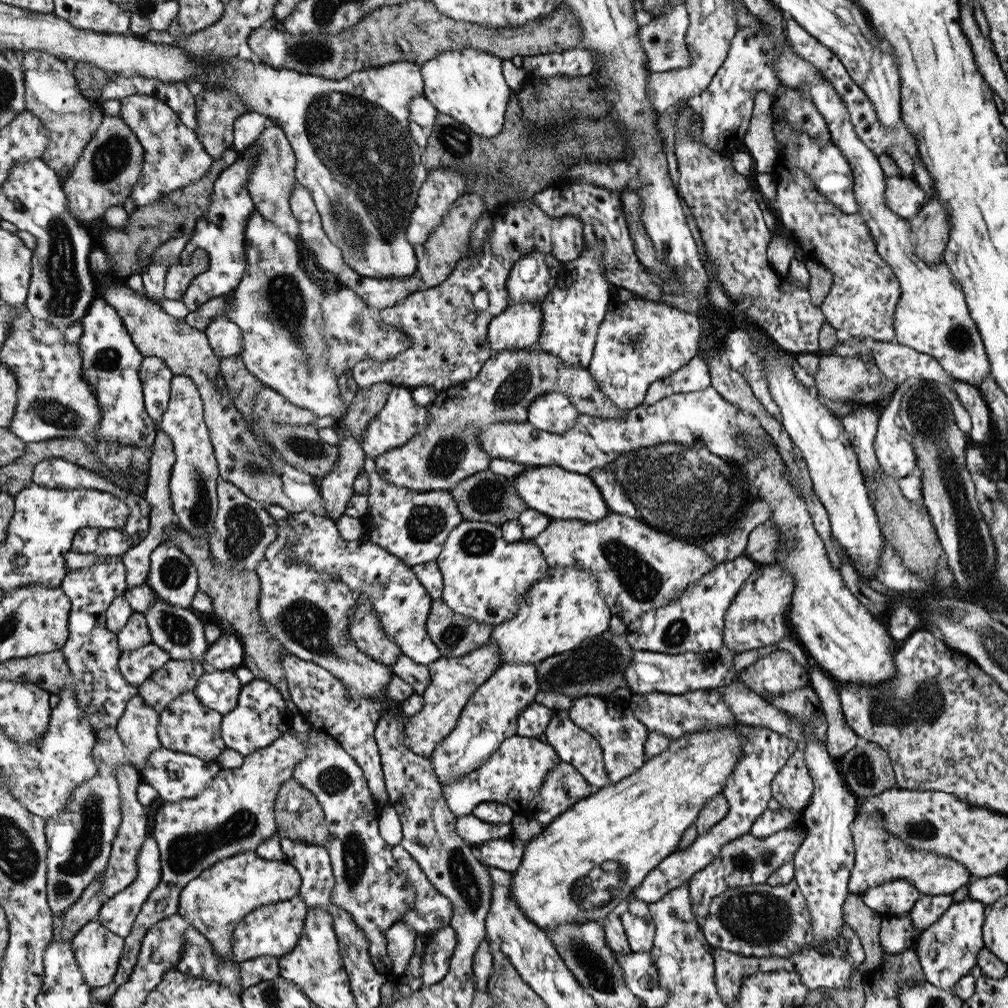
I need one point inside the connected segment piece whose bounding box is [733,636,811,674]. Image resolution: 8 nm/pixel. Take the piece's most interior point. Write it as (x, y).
(747, 659)

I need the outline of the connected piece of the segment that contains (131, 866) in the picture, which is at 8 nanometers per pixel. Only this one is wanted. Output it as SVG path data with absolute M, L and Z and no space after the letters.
M121 766L117 770L117 784L119 784L119 794L121 794L121 816L123 816L123 824L121 828L117 830L119 836L115 836L113 840L113 846L111 846L111 856L109 856L109 862L107 862L107 868L105 868L105 876L103 876L103 886L101 886L101 892L103 892L103 902L107 902L109 898L113 898L117 892L129 888L131 882L137 880L137 854L141 852L141 846L145 842L145 838L149 838L149 834L145 832L147 830L147 814L145 814L145 808L137 802L137 786L141 784L141 776L139 776L139 770L133 768L133 766Z

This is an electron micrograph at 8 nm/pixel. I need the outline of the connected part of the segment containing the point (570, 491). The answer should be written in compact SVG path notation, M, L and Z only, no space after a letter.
M535 466L525 468L521 474L513 476L513 488L517 496L527 504L527 510L539 510L551 516L551 520L601 520L607 516L609 506L599 490L599 486L587 474L569 472L561 466Z

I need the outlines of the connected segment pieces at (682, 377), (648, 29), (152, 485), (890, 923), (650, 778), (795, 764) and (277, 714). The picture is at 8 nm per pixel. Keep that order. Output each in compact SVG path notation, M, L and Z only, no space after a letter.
M701 356L693 358L689 366L679 370L677 374L669 376L669 384L673 388L673 394L685 394L685 392L701 392L711 386L711 376L705 360Z
M675 6L671 12L653 18L639 28L639 44L647 54L649 74L685 68L691 64L685 34L689 28L689 14L685 6Z
M157 432L157 446L153 448L153 456L149 456L149 468L147 468L147 492L145 492L145 500L149 502L151 506L151 512L149 512L149 534L143 542L139 542L137 546L133 546L129 552L121 554L119 558L123 560L125 568L127 568L127 580L129 580L129 588L135 588L135 586L141 586L141 584L147 584L147 576L149 576L149 558L151 558L151 552L165 542L165 526L171 526L171 524L177 524L177 516L175 516L175 510L173 510L173 504L171 504L171 490L169 490L169 476L171 476L171 468L173 468L173 462L175 462L175 454L171 450L171 442L167 440L165 434Z
M911 914L887 916L879 926L879 944L885 954L915 952L923 930L915 930Z
M743 724L735 730L711 730L683 736L677 742L671 740L669 748L647 760L637 774L613 786L603 786L543 828L543 832L525 846L519 870L511 872L511 900L519 906L521 916L547 932L561 924L581 926L585 922L603 922L609 914L617 912L645 876L679 850L681 834L697 822L709 798L725 790L725 782L743 754L741 728Z
M797 748L795 754L785 762L783 770L775 774L771 798L775 798L781 804L781 808L795 812L805 810L809 806L813 798L813 780L803 748Z
M251 680L245 684L239 692L239 700L235 710L223 716L221 720L221 738L227 748L243 754L245 758L253 754L259 748L271 746L279 736L291 732L293 724L293 712L289 710L289 704L283 700L281 692L263 680Z

